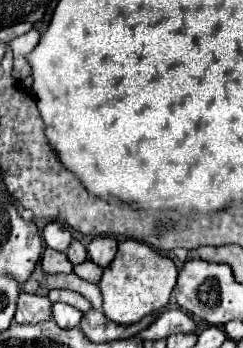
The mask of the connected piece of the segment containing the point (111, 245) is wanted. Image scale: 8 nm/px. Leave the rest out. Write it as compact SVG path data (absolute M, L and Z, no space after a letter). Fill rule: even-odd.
M96 238L88 244L88 258L96 262L100 268L106 268L116 256L116 240L114 238Z

